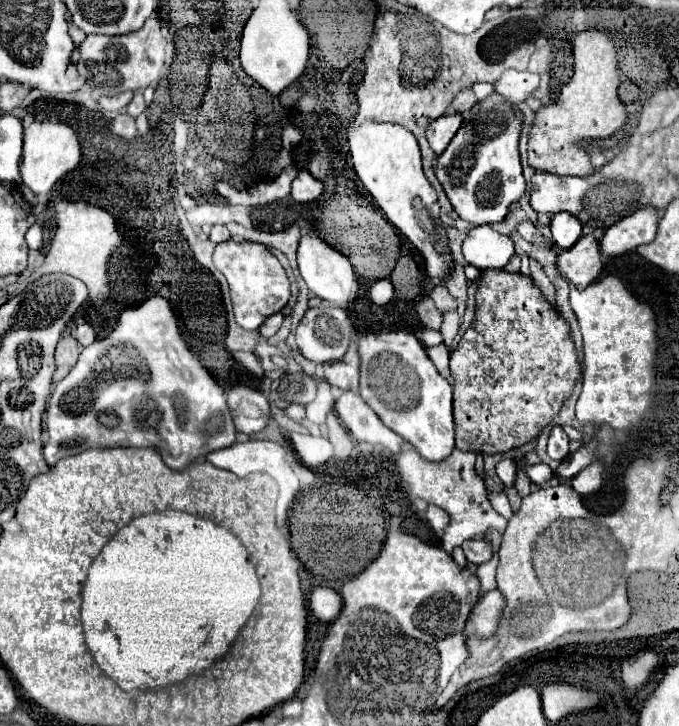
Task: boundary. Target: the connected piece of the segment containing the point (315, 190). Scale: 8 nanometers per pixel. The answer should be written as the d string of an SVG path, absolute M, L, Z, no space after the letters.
M300 170L298 176L292 180L292 198L296 202L312 202L324 192L324 184L316 180L308 170Z

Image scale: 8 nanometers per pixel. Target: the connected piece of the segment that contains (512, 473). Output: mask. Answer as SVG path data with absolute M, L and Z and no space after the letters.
M502 460L496 466L496 474L500 476L500 480L502 480L502 484L506 488L514 486L514 480L516 480L516 462L514 460Z

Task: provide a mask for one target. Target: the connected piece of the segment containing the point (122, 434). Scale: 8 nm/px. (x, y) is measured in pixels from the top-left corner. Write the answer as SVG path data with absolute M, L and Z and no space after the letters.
M152 296L142 306L124 310L118 316L114 330L106 338L100 338L82 350L70 374L56 384L48 402L44 426L48 434L48 442L44 446L48 466L56 466L58 460L90 448L104 450L116 446L154 446L166 466L172 470L184 470L196 458L228 448L236 442L236 430L226 404L224 388L190 352L182 338L176 314L170 302L162 296Z

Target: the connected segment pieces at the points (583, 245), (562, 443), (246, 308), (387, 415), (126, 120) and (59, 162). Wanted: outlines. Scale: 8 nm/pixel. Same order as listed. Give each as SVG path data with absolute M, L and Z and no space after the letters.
M594 234L582 236L570 250L558 256L558 270L562 276L576 284L578 290L590 286L604 270L602 250L598 250L600 238Z
M556 426L556 428L552 428L552 434L550 434L550 440L548 440L548 456L552 458L552 460L562 460L562 458L566 458L568 456L568 436L566 436L566 432L560 428L560 426Z
M230 238L216 246L214 260L216 260L216 268L228 280L232 306L234 306L234 318L236 318L236 324L242 326L244 330L258 330L268 316L280 312L286 306L290 298L288 276L284 268L280 266L280 262L276 260L276 256L270 254L264 244L246 242L246 240L238 242Z
M406 332L364 334L358 340L360 352L360 396L370 404L378 418L404 440L408 440L422 458L430 462L446 460L454 450L452 386L442 378L416 336Z
M120 114L108 122L108 130L120 138L134 138L136 136L136 122L128 114Z
M34 122L24 128L24 150L20 160L22 184L26 184L34 194L48 194L52 186L80 162L80 142L74 130L62 122Z

